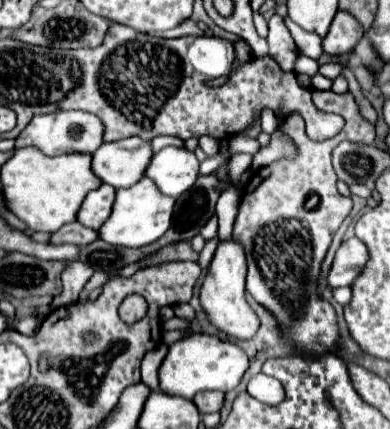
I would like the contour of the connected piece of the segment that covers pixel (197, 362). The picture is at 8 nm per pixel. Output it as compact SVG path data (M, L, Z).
M191 332L169 346L169 352L159 368L159 390L171 396L183 396L187 400L203 390L229 392L241 382L247 368L249 356L237 344L211 334Z

